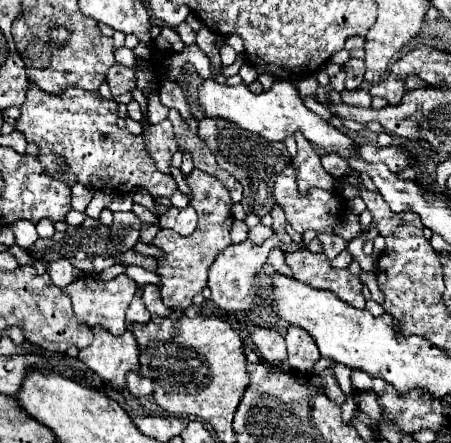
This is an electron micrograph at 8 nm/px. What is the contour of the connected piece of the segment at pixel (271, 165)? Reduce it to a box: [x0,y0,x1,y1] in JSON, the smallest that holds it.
[198,118,290,216]

